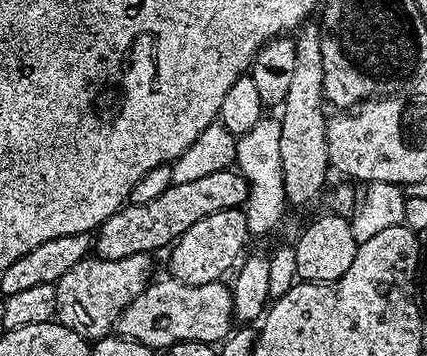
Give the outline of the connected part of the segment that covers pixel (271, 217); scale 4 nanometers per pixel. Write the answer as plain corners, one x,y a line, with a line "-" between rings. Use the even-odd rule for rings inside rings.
263,117
235,140
234,167
248,183
247,199
242,209
247,230
253,236
272,230
283,209
286,209
278,139
280,131
277,118

